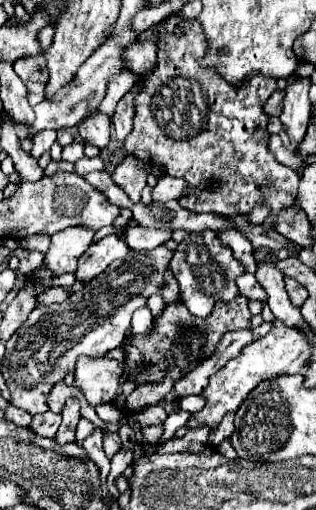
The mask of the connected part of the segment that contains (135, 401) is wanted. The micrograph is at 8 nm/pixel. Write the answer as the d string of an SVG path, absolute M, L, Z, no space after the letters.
M175 369L175 373L171 373L171 377L167 377L167 381L163 381L163 385L145 385L145 387L137 387L129 397L127 403L123 407L123 413L135 413L145 405L153 405L157 401L165 401L171 403L171 395L173 395L173 383L185 373L179 373L179 369Z

